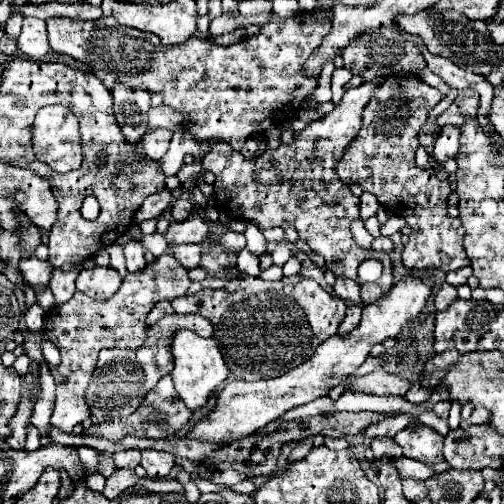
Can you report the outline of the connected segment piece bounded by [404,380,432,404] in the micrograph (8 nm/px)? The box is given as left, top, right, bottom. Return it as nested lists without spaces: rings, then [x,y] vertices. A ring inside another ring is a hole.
[[[416,380],[416,384],[412,384],[412,388],[406,392],[406,400],[412,402],[412,404],[420,404],[420,402],[426,402],[430,400],[432,392],[428,392],[428,388],[424,388],[424,384],[420,384],[420,380]]]

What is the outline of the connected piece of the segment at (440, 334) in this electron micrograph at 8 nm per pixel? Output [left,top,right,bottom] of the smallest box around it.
[434,300,496,354]

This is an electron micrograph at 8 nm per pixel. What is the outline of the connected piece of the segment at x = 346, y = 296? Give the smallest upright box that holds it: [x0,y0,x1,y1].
[334,278,360,302]

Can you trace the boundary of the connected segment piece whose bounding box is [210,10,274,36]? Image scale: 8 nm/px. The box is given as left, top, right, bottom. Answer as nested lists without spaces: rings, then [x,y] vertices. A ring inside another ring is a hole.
[[[272,10],[270,12],[260,12],[256,16],[242,16],[240,12],[222,12],[222,16],[214,18],[210,24],[210,34],[218,36],[218,34],[226,34],[226,32],[234,32],[238,28],[246,28],[250,24],[266,24],[272,18]]]

